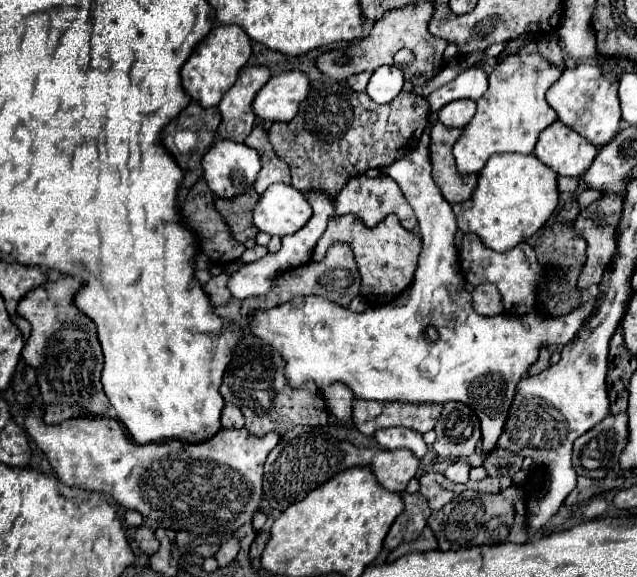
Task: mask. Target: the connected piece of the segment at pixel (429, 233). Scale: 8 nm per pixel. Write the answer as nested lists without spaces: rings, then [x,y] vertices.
[[[425,131],[417,147],[397,163],[381,169],[385,175],[397,181],[407,203],[417,215],[419,229],[423,235],[423,251],[419,257],[419,267],[414,279],[405,289],[405,301],[393,301],[383,307],[365,309],[363,313],[353,313],[349,307],[341,307],[323,297],[297,297],[273,309],[253,311],[247,319],[247,333],[259,337],[265,345],[279,351],[285,361],[285,379],[289,387],[299,389],[307,381],[315,381],[323,391],[333,383],[345,383],[357,399],[373,401],[405,401],[405,403],[439,403],[445,401],[463,401],[471,405],[479,419],[483,431],[483,449],[485,453],[497,445],[497,439],[503,431],[505,415],[515,395],[519,379],[527,373],[529,365],[537,361],[541,345],[567,345],[579,331],[579,327],[591,317],[595,307],[595,297],[591,295],[579,307],[575,307],[565,317],[539,319],[535,313],[525,317],[513,315],[495,315],[481,317],[471,307],[471,295],[465,291],[463,273],[459,267],[459,253],[455,247],[457,221],[451,205],[441,195],[439,187],[431,177],[431,159],[429,159],[429,133]]]

